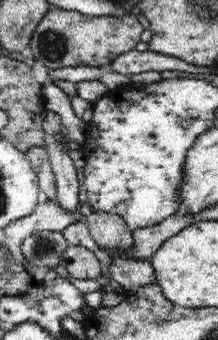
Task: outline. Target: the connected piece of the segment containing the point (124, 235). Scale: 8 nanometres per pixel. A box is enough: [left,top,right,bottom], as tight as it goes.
[85,210,153,262]

